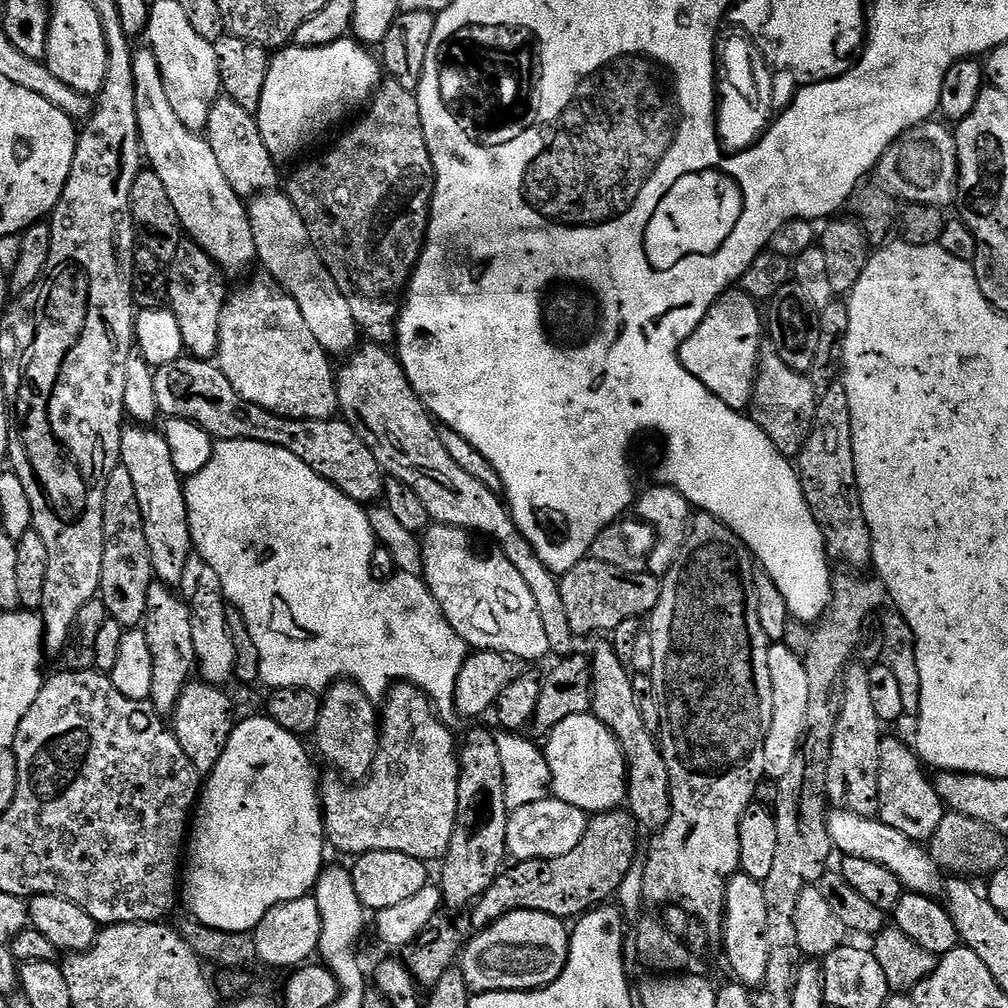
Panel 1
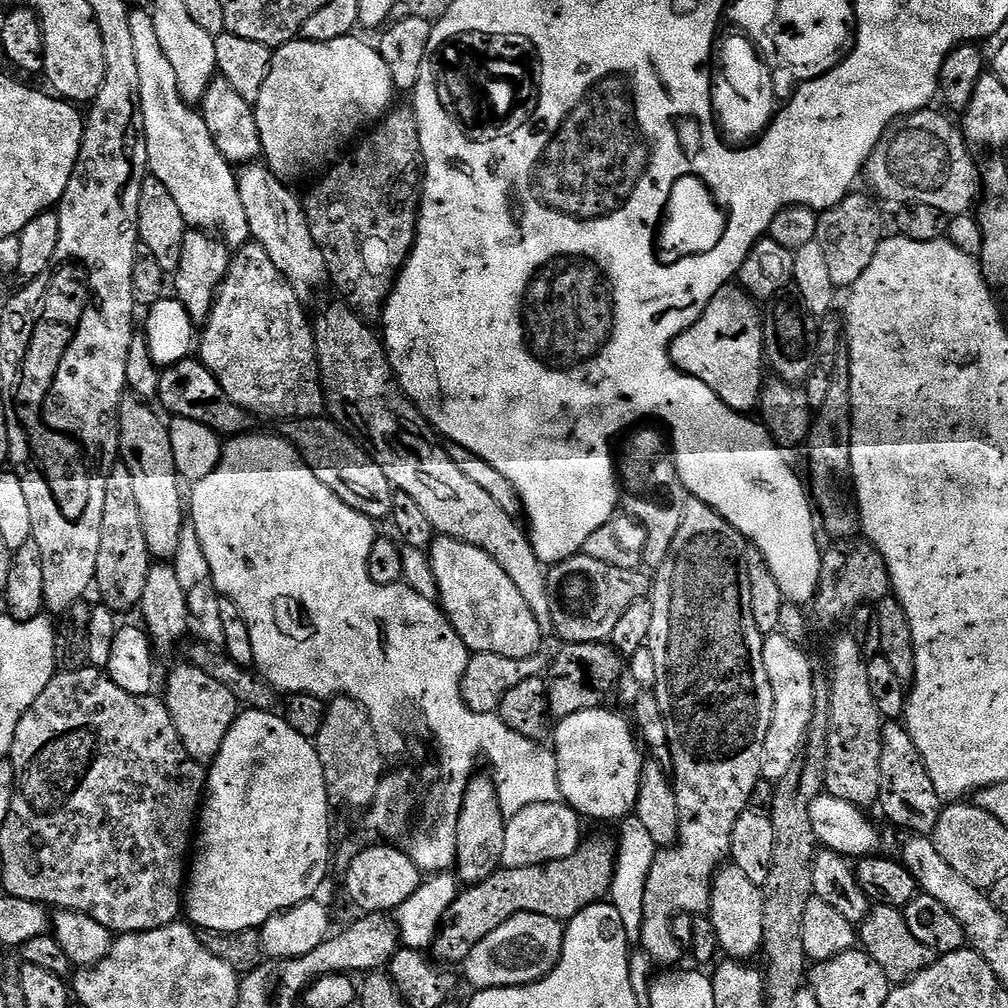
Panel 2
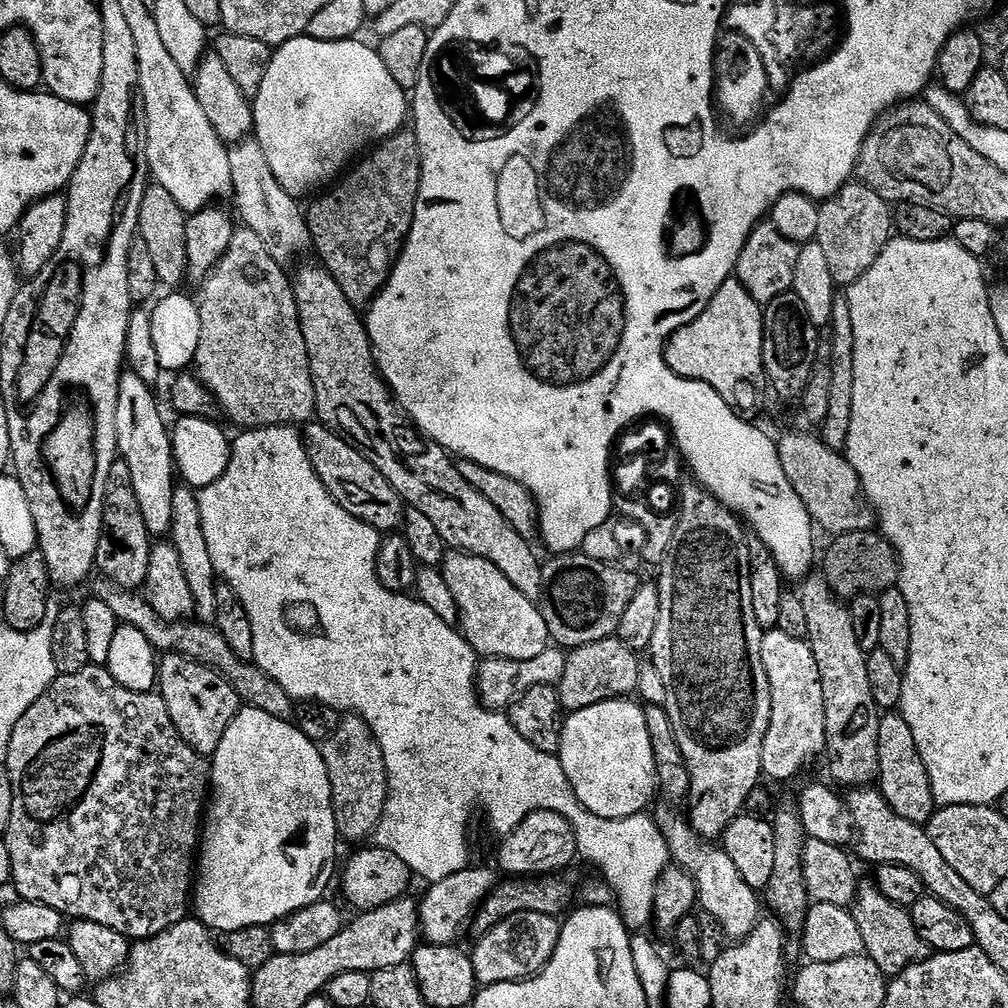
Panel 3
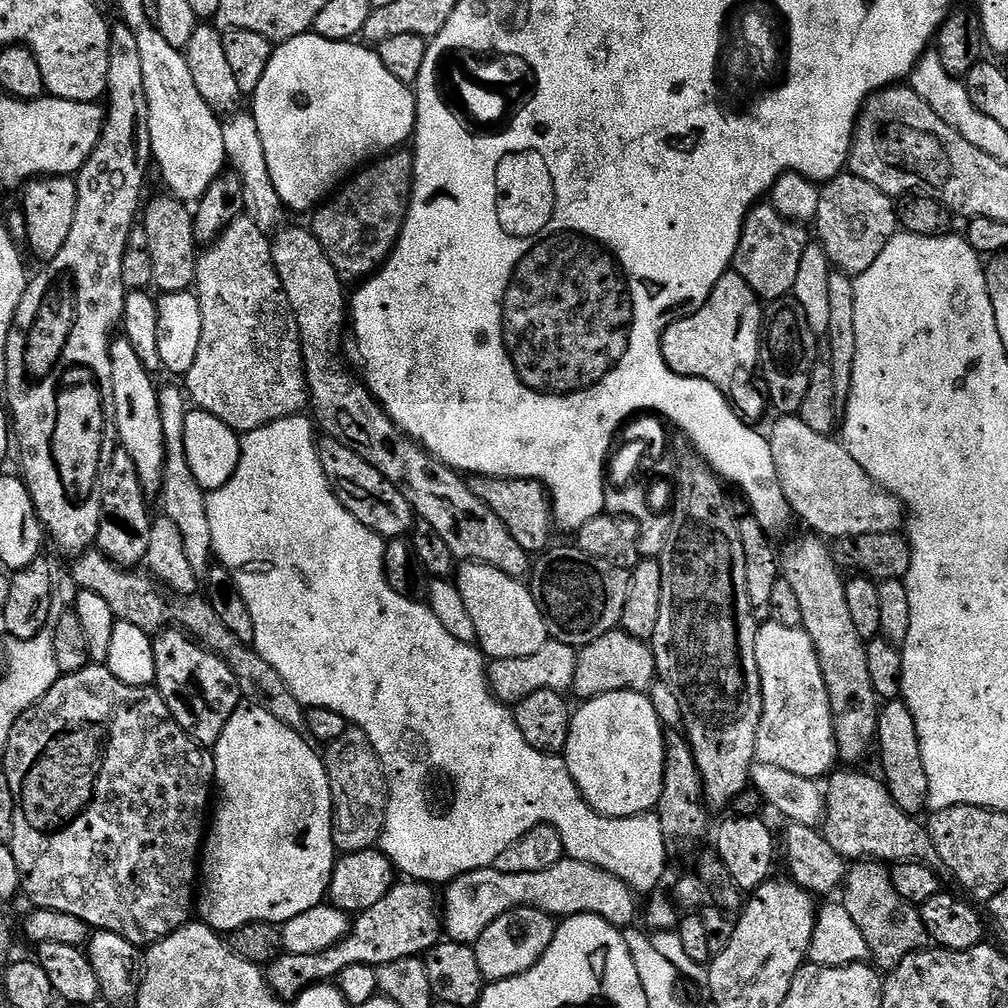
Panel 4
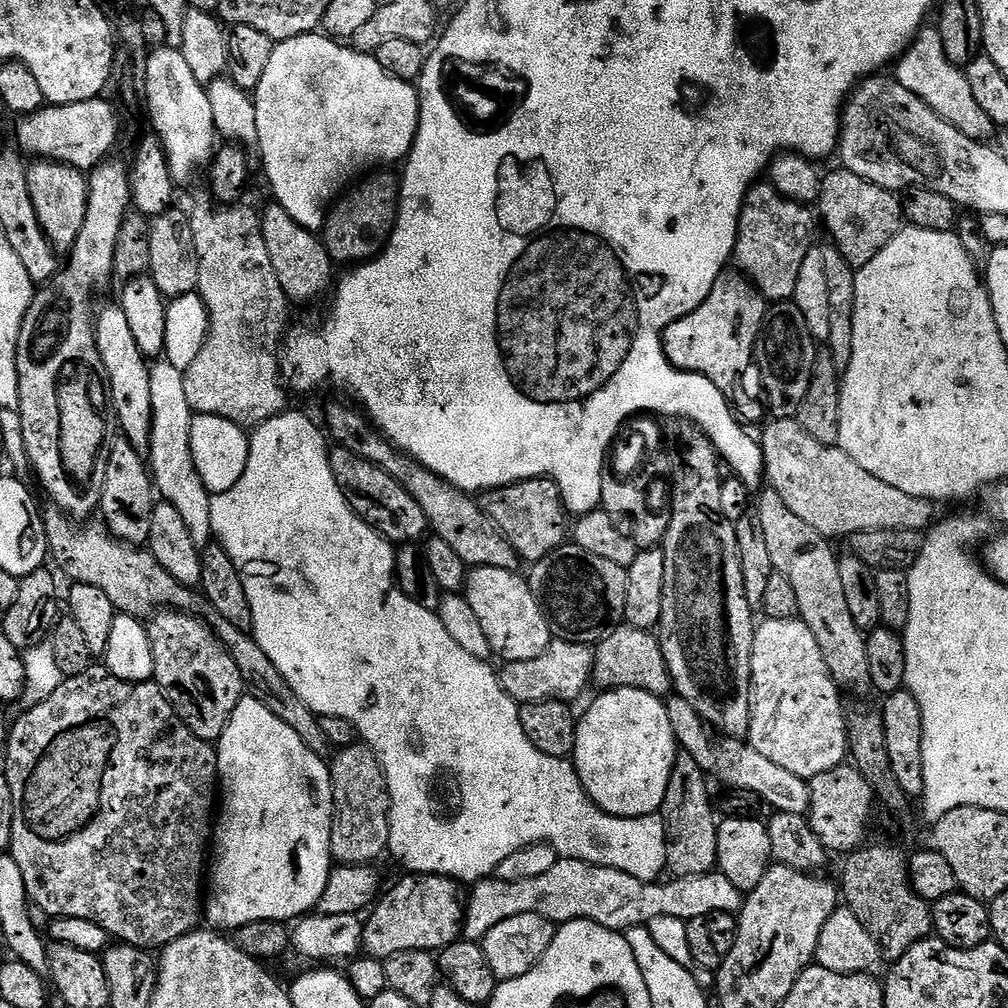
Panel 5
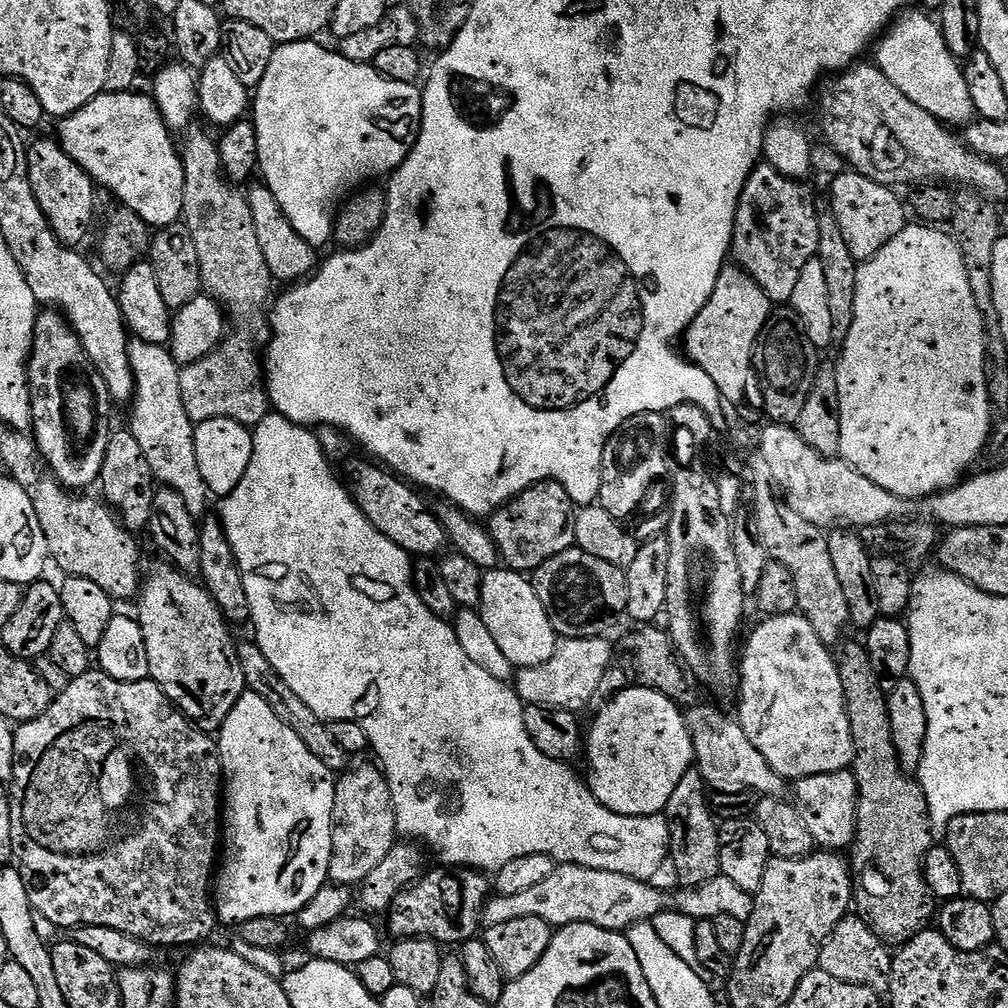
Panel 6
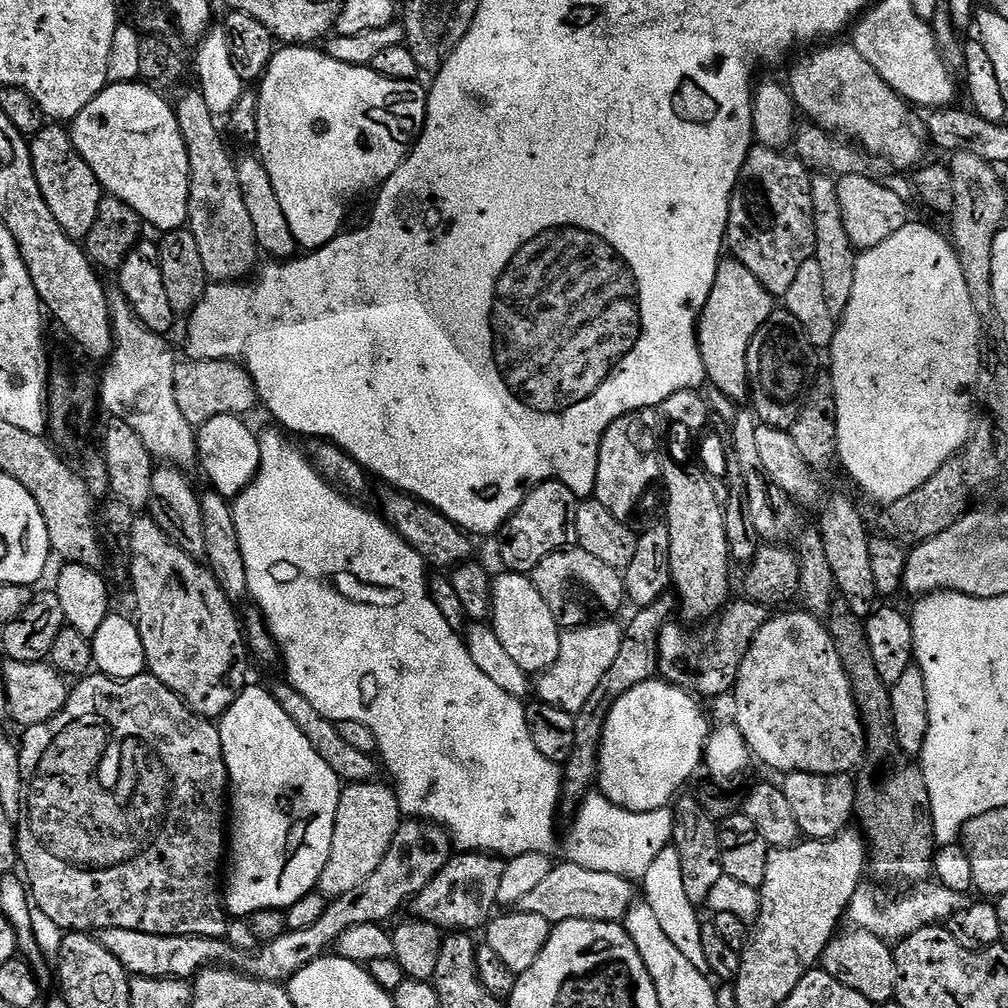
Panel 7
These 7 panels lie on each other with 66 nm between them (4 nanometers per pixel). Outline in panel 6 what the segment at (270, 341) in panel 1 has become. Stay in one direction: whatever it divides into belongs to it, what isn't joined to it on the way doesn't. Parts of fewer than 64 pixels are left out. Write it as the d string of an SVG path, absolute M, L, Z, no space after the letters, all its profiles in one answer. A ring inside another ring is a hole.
M194 122L185 129L183 136L185 142L182 142L181 160L183 162L183 219L185 225L193 234L194 245L198 250L198 261L201 267L201 282L203 284L203 291L207 295L211 296L213 300L217 300L221 308L225 309L229 317L232 316L236 321L231 321L230 331L225 335L224 339L220 341L220 346L213 350L210 355L204 356L198 362L193 364L186 364L181 367L180 370L180 385L182 386L182 406L186 406L186 414L190 414L193 424L197 425L202 422L206 422L208 419L232 419L236 423L243 424L245 426L255 426L261 424L263 420L270 415L270 401L268 398L268 386L266 383L266 377L264 374L264 366L262 363L262 345L269 339L270 336L270 301L273 299L274 281L272 278L272 271L270 266L266 266L266 258L262 254L262 249L258 243L258 234L254 230L254 219L252 217L252 210L250 210L247 197L224 175L223 166L221 164L221 158L218 150L218 142L208 134L209 129L200 122Z

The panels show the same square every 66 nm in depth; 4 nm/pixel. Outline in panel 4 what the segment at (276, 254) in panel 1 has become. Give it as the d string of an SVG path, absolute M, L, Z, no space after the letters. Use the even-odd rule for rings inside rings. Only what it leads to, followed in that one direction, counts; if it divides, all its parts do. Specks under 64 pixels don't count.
M240 111L229 115L223 121L224 154L230 161L231 171L240 179L241 188L244 191L244 212L246 216L252 219L259 228L272 230L285 223L286 209L284 203L278 198L278 190L274 190L274 182L270 182L270 174L266 166L266 158L262 150L262 138L258 134L256 119L247 111L238 112Z

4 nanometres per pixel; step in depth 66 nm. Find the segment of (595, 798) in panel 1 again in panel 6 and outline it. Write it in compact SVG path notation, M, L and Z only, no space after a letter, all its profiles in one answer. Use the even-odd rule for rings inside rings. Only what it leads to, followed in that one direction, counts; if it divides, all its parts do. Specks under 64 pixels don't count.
M629 686L625 692L619 692L615 698L607 701L603 705L604 708L596 716L596 721L592 724L592 729L586 732L586 752L588 748L588 776L586 772L586 783L591 788L594 798L598 798L598 802L602 802L602 806L606 806L610 810L614 810L614 814L622 814L623 816L659 816L667 809L670 802L670 794L674 794L674 786L678 786L678 782L682 782L682 774L686 774L689 768L693 767L694 757L692 754L692 735L688 729L688 723L684 720L684 712L681 705L676 701L666 698L666 694L656 692L652 688L643 686Z

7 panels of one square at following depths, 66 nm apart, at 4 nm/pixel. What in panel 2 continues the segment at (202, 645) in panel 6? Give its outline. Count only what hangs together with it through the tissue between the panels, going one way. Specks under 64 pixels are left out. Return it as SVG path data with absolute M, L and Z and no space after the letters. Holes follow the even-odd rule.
M184 662L181 668L176 668L168 676L168 685L162 691L162 699L168 705L168 713L174 722L174 730L178 730L178 738L182 738L182 746L186 746L186 754L194 758L199 764L208 766L215 760L218 750L222 750L222 742L226 742L226 734L230 734L230 726L238 715L238 705L234 694L210 678L210 674L202 674L191 662Z

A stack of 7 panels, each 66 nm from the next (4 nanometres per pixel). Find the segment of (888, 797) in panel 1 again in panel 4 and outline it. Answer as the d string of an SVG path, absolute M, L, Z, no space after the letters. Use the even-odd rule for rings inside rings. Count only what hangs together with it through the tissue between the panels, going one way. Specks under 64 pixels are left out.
M903 699L889 700L881 707L876 727L876 744L878 752L880 748L880 768L884 785L888 787L890 798L908 816L919 817L920 811L928 808L928 779L926 778L926 766L922 762L922 746L918 742L918 726L914 726L914 714L904 705Z

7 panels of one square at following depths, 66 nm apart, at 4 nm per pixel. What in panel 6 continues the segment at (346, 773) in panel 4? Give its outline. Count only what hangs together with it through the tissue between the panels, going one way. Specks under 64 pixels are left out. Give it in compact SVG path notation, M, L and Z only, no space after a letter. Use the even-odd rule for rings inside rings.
M375 763L349 767L337 779L332 811L332 857L329 881L333 884L359 886L382 863L382 858L398 842L394 802L388 778Z

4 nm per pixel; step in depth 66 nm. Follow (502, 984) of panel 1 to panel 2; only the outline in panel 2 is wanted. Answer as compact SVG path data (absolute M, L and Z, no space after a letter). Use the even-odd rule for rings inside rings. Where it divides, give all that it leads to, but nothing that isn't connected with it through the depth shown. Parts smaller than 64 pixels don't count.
M516 913L508 921L502 923L492 934L487 934L482 942L478 942L469 956L462 963L464 976L473 984L473 989L485 988L521 988L523 984L534 984L543 976L549 976L556 969L564 945L565 925L554 918L543 917L536 913Z

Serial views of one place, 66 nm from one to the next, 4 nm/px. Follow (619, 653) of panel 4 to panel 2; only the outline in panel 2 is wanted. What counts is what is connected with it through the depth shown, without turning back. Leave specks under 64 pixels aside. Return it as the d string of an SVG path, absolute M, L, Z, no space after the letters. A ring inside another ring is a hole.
M607 643L564 644L561 649L546 672L548 711L557 721L570 714L582 714L582 710L601 707L615 690L620 672L622 676L622 657Z

